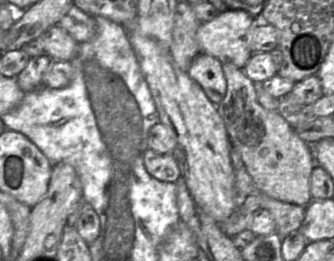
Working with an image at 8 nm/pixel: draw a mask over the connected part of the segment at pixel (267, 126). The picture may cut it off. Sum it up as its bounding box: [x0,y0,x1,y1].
[216,63,316,206]

